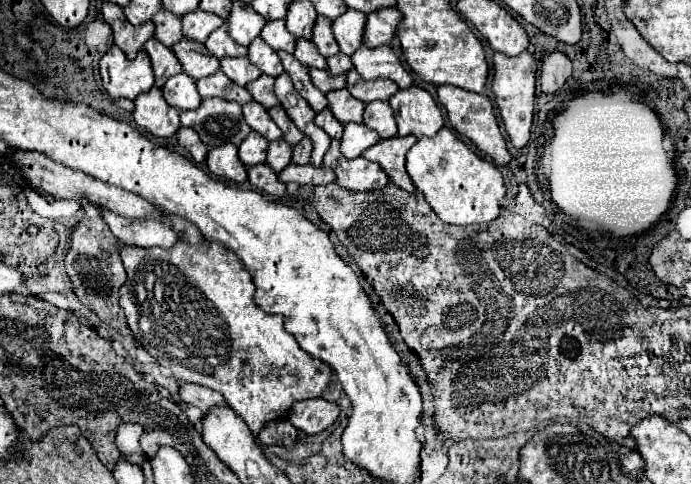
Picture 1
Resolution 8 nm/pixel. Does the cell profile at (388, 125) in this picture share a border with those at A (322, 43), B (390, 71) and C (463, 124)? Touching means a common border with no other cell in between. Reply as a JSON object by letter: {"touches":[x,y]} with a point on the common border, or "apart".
{"A":"apart","B":"apart","C":"apart"}

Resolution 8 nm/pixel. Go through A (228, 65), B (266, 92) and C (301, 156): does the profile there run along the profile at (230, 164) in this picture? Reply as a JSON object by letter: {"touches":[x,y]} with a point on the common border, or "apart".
{"A":"apart","B":"apart","C":"apart"}

